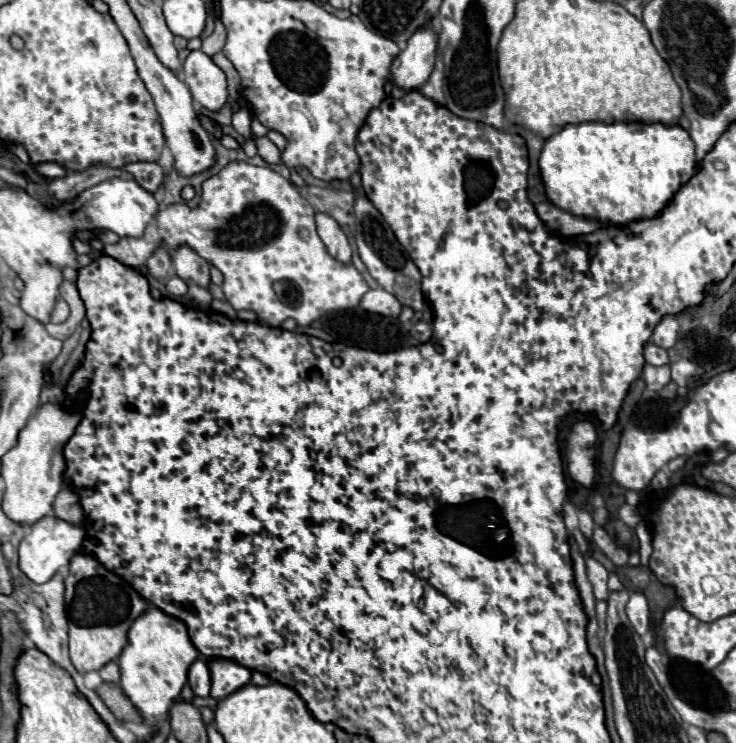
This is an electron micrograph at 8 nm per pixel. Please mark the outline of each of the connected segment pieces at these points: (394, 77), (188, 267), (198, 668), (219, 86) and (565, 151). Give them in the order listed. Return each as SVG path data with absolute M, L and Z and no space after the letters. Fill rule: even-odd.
M430 27L418 29L410 39L406 49L394 59L390 67L390 81L400 89L420 89L432 69L436 59L436 33Z
M180 247L172 255L172 263L176 269L176 275L182 277L186 283L194 283L198 287L208 289L210 287L210 267L188 247Z
M196 659L188 669L188 685L192 687L194 695L208 697L210 693L210 671L204 659Z
M192 51L184 61L184 83L188 85L192 99L210 111L224 107L228 99L226 75L222 69L202 51Z
M578 123L566 125L560 133L546 139L540 155L540 173L546 197L562 211L624 227L632 221L660 215L660 211L668 205L668 199L672 199L672 195L676 195L676 191L696 173L696 155L688 131L680 125Z

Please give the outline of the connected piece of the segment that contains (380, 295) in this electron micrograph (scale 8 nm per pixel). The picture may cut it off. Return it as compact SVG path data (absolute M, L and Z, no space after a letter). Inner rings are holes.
M370 289L362 299L360 299L360 307L368 313L376 313L376 315L386 315L386 317L398 317L400 315L400 301L388 293L386 289Z

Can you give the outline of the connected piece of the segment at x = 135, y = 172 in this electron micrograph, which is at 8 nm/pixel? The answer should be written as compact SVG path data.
M130 163L124 167L150 193L156 193L164 181L164 169L158 163Z

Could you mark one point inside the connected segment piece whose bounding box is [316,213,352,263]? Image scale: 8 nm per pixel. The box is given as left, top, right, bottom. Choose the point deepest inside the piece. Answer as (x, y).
(336, 242)

